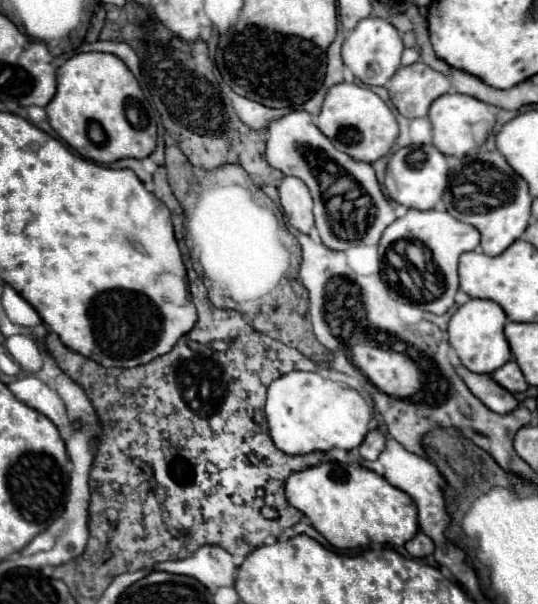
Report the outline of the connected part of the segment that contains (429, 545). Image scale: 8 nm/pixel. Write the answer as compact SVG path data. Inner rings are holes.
M418 532L408 544L406 544L406 550L410 556L414 558L424 558L424 556L430 556L434 552L434 542L424 534L424 532Z

